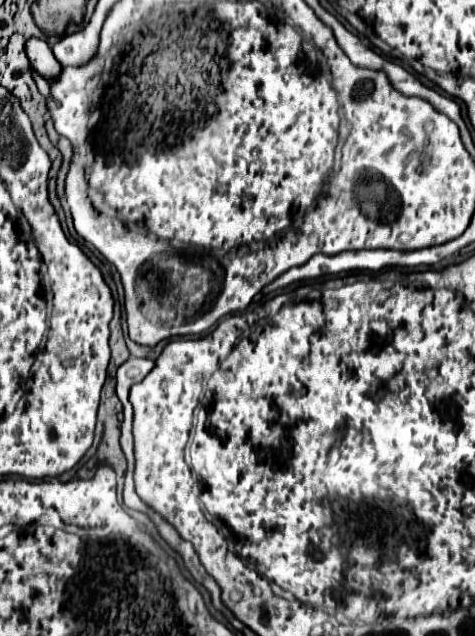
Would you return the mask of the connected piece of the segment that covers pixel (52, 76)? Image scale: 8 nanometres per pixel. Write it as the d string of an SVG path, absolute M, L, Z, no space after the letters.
M32 38L26 44L26 52L28 52L28 58L30 58L32 70L36 70L44 80L52 82L52 80L56 80L60 76L62 66L56 62L50 46L44 40Z

